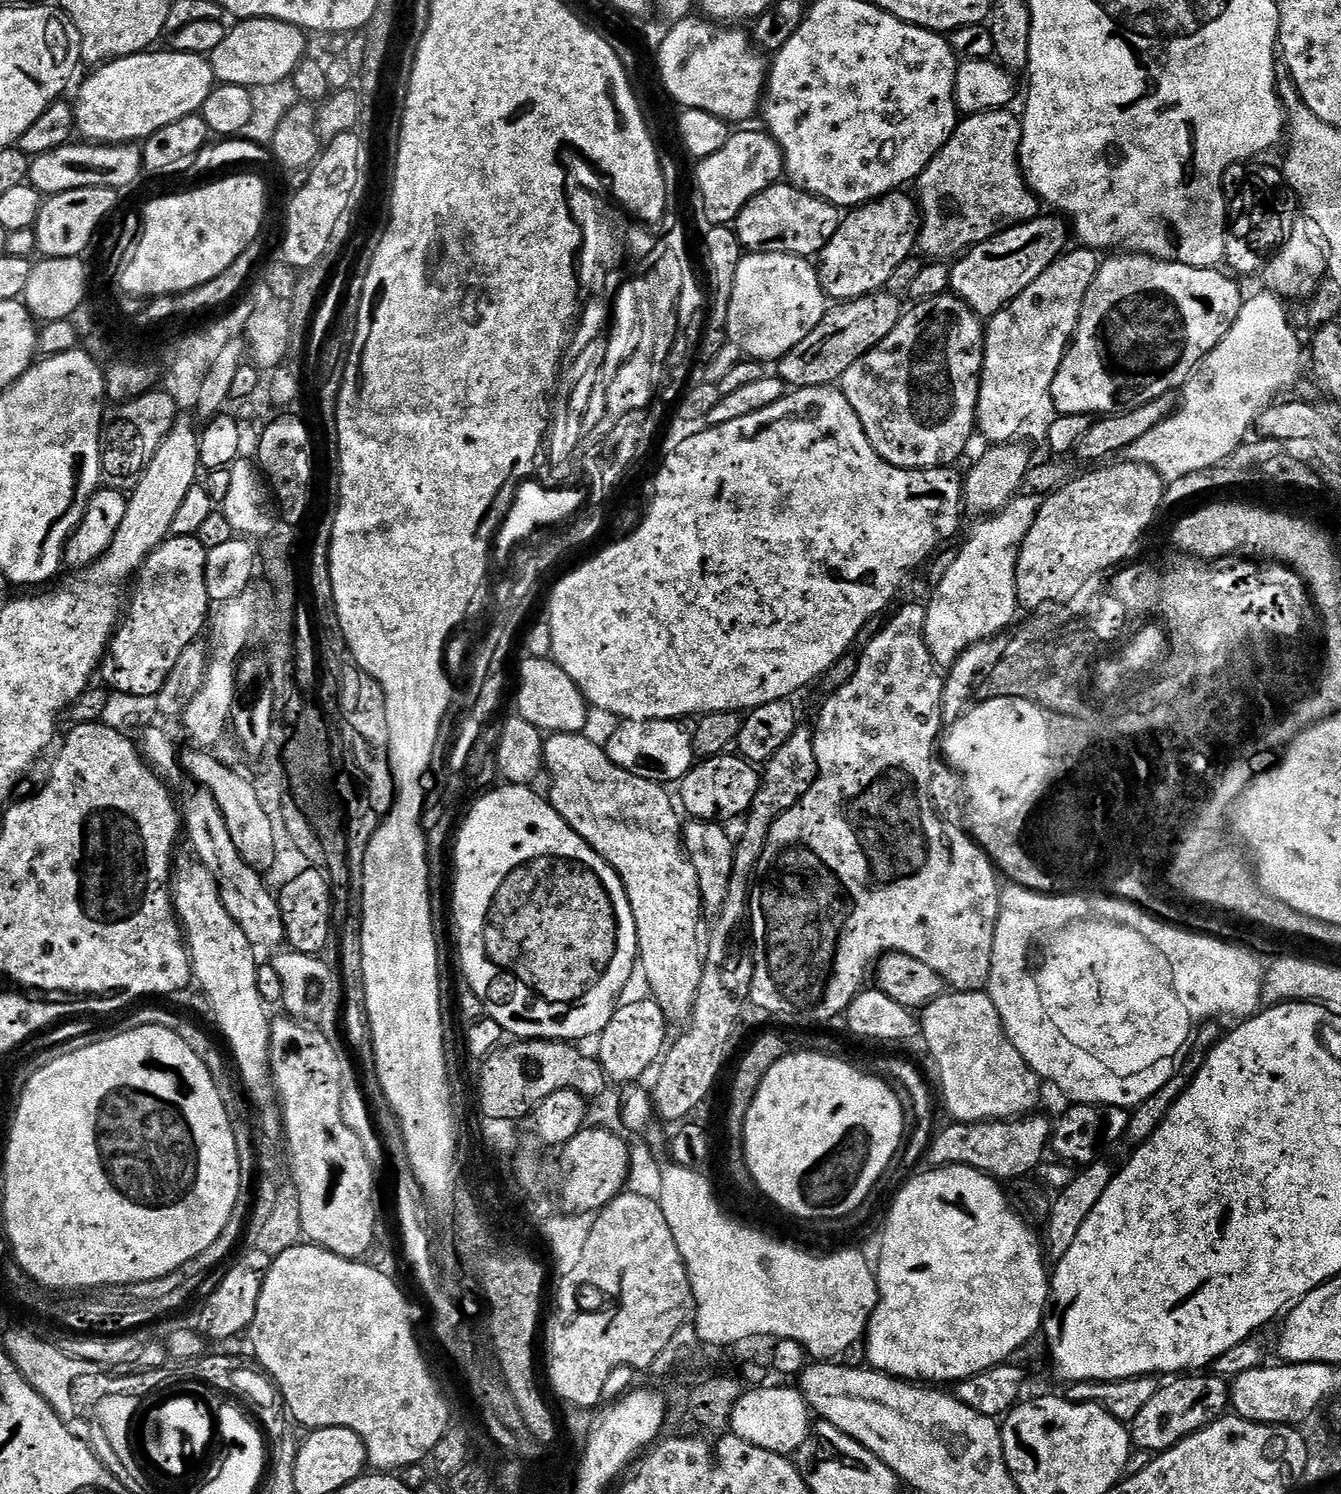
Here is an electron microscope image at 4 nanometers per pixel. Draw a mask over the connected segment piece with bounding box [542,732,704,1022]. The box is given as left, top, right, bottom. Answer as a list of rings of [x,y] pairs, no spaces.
[[[553,732],[551,735],[544,740],[544,758],[542,763],[543,771],[546,773],[548,772],[548,792],[546,791],[547,799],[551,800],[552,805],[554,806],[554,810],[558,810],[558,814],[564,821],[569,824],[572,829],[583,838],[595,852],[600,855],[600,857],[605,860],[610,867],[618,874],[618,878],[622,882],[622,886],[626,890],[626,898],[630,902],[630,906],[632,907],[632,913],[634,914],[634,926],[636,927],[636,937],[638,938],[638,968],[639,971],[642,973],[644,971],[644,980],[648,983],[648,988],[650,991],[651,999],[655,1000],[658,1006],[662,1008],[665,1012],[665,1018],[668,1022],[674,1022],[674,1020],[682,1020],[682,1022],[687,1021],[692,1014],[692,1008],[695,1005],[695,996],[698,994],[699,983],[702,982],[702,974],[704,973],[704,962],[702,959],[702,940],[700,944],[700,916],[702,917],[702,905],[700,902],[700,887],[698,886],[698,874],[694,874],[694,866],[688,860],[688,853],[684,850],[684,845],[682,843],[682,819],[680,820],[681,813],[678,811],[677,805],[674,803],[672,805],[672,800],[668,797],[669,789],[665,787],[663,784],[659,784],[658,782],[650,782],[646,778],[638,778],[638,774],[630,774],[626,770],[622,770],[620,766],[614,766],[614,762],[610,762],[610,758],[608,757],[607,751],[603,747],[600,748],[598,745],[595,744],[594,741],[588,737],[588,734],[581,734],[579,732]]]

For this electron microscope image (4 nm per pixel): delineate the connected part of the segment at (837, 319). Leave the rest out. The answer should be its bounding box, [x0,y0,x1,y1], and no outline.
[778,290,902,390]

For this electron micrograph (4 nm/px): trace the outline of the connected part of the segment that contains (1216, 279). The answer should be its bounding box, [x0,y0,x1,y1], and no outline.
[1050,254,1242,418]

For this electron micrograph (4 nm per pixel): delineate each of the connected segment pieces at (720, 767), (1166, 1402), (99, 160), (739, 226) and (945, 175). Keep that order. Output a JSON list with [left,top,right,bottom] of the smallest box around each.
[[679,754,761,822],[1130,1374,1230,1454],[28,142,143,196],[734,182,841,258],[918,110,1041,257]]

